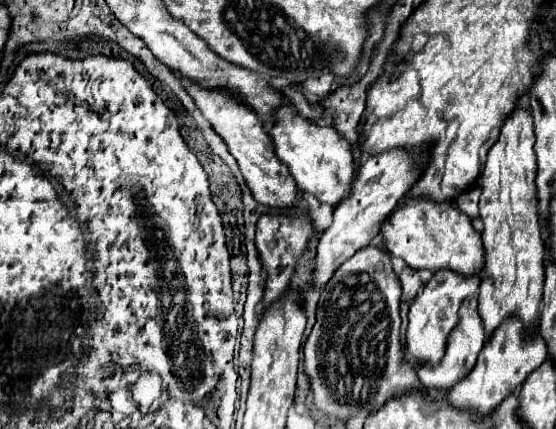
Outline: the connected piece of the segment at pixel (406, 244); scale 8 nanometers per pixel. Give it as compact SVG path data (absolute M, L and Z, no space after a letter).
M403 200L381 226L383 244L389 254L399 256L415 270L453 270L463 276L481 276L485 268L485 248L481 234L473 228L471 218L457 210L453 202L437 204L433 200Z

